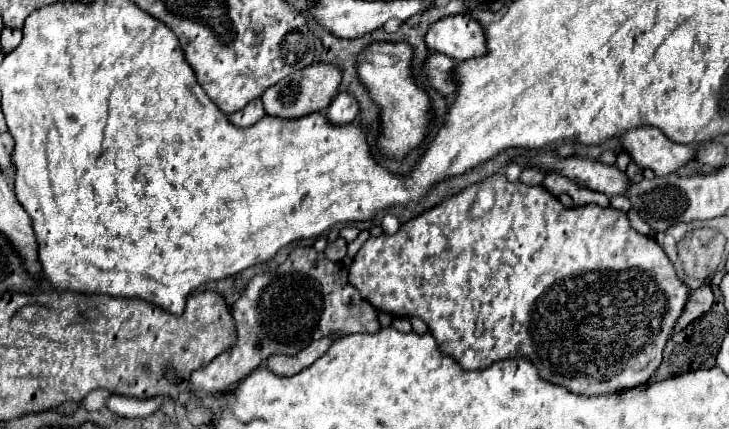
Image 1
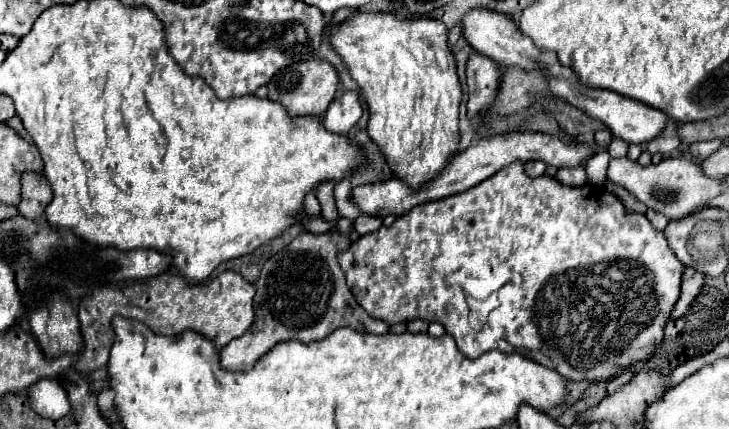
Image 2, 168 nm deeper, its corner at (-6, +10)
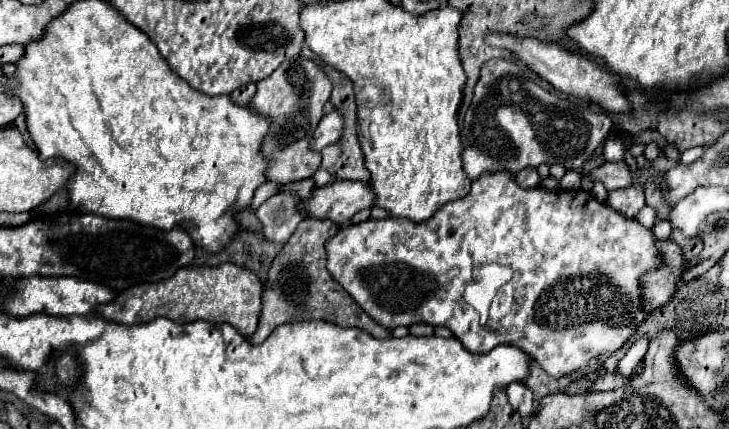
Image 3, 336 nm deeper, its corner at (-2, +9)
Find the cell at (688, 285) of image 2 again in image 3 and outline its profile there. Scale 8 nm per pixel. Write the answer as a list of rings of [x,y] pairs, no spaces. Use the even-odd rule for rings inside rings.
[[[658,240],[656,248],[660,250],[662,266],[658,266],[656,270],[648,270],[648,274],[640,280],[640,286],[644,286],[646,312],[662,308],[672,300],[674,292],[680,286],[680,276],[686,270],[684,252],[676,242]]]

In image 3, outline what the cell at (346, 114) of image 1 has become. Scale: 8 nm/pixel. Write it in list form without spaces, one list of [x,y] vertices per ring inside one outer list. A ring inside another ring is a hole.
[[[338,110],[324,114],[324,118],[320,120],[320,124],[312,136],[312,150],[322,152],[322,148],[336,144],[342,136],[342,128],[344,128],[344,122],[342,122],[342,116]]]

